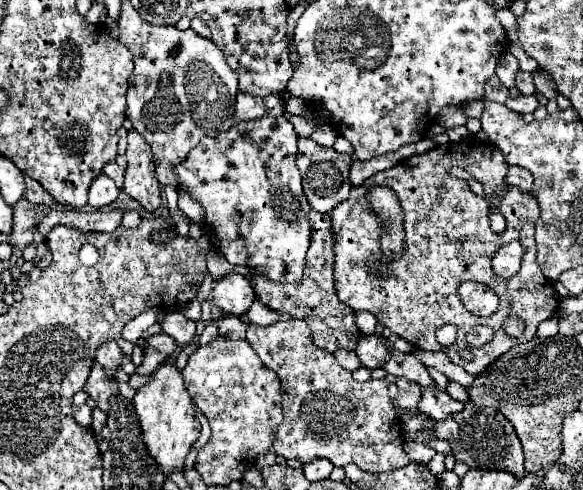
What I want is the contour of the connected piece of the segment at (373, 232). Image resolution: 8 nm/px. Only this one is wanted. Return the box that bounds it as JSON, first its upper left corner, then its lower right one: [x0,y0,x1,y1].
[332,140,558,374]

